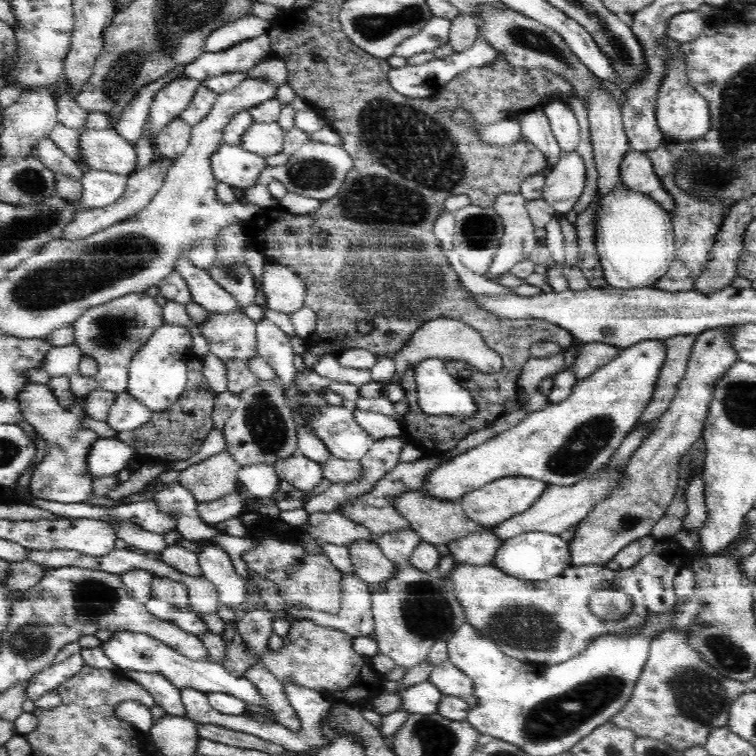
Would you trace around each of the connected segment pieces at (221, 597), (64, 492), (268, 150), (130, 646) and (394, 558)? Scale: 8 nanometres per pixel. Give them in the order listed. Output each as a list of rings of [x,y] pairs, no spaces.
[[[211,538],[196,540],[200,549],[199,566],[203,576],[218,589],[218,600],[229,606],[238,617],[246,615],[252,606],[247,606],[247,581],[234,571],[229,555],[217,548]]]
[[[77,370],[70,376],[70,392],[73,405],[68,408],[60,406],[58,397],[44,383],[29,382],[18,392],[18,406],[22,417],[32,424],[37,434],[44,438],[46,454],[33,470],[28,493],[36,499],[52,500],[60,503],[84,503],[93,496],[93,477],[88,471],[88,454],[92,444],[99,437],[80,422],[87,418],[84,413],[84,398],[97,387],[95,377],[80,374]]]
[[[253,122],[242,136],[241,148],[263,157],[283,152],[285,132],[278,122]]]
[[[130,631],[116,632],[113,633],[112,638],[102,641],[101,647],[106,656],[114,662],[119,672],[122,670],[153,672],[167,678],[175,688],[192,688],[204,693],[228,693],[244,701],[245,705],[256,705],[269,709],[263,694],[245,676],[234,676],[220,663],[212,661],[210,658],[190,659],[148,634]]]
[[[412,529],[381,535],[375,537],[375,542],[382,553],[398,566],[408,563],[416,546],[422,542],[418,533]]]

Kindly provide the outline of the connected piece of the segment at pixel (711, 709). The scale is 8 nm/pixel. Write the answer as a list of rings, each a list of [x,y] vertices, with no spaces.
[[[668,630],[658,635],[650,643],[649,655],[642,672],[636,681],[630,700],[611,718],[613,725],[629,728],[637,736],[646,736],[661,740],[675,748],[678,753],[684,753],[690,746],[704,746],[708,734],[714,728],[727,726],[730,705],[744,692],[750,692],[754,682],[738,682],[726,679],[714,670],[699,654],[689,646],[685,630]]]

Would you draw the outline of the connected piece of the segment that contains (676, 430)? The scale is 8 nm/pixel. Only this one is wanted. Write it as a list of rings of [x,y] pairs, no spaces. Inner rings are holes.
[[[738,324],[710,328],[697,336],[678,390],[670,406],[657,420],[655,428],[631,456],[626,468],[626,479],[575,528],[576,535],[572,542],[568,543],[572,566],[603,566],[627,545],[650,536],[656,522],[666,515],[666,510],[678,490],[681,458],[688,454],[690,447],[703,436],[715,382],[739,361],[739,356],[729,343],[734,325]]]

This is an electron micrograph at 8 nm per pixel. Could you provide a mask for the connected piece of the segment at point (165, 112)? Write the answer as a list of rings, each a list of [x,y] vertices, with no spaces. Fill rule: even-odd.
[[[180,77],[171,81],[155,94],[149,115],[143,126],[142,136],[135,146],[138,155],[136,170],[130,175],[142,170],[145,166],[148,166],[150,160],[154,160],[154,157],[157,156],[155,139],[160,130],[176,118],[176,115],[182,114],[190,105],[192,96],[196,94],[198,88],[201,88],[201,83],[198,80]]]

